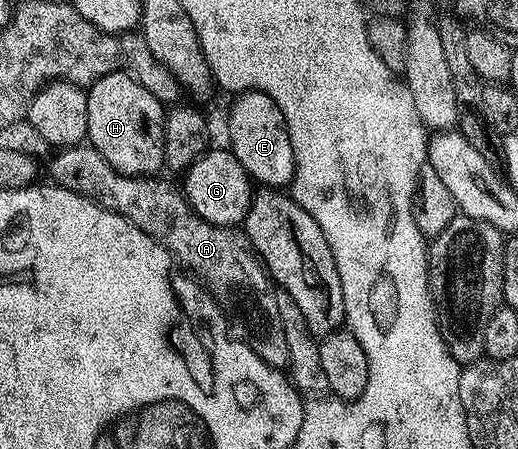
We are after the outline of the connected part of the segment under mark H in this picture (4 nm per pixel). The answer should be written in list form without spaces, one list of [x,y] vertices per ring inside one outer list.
[[[114,72],[90,85],[87,92],[89,126],[87,140],[121,176],[150,177],[163,163],[164,105],[149,90],[125,72]]]

